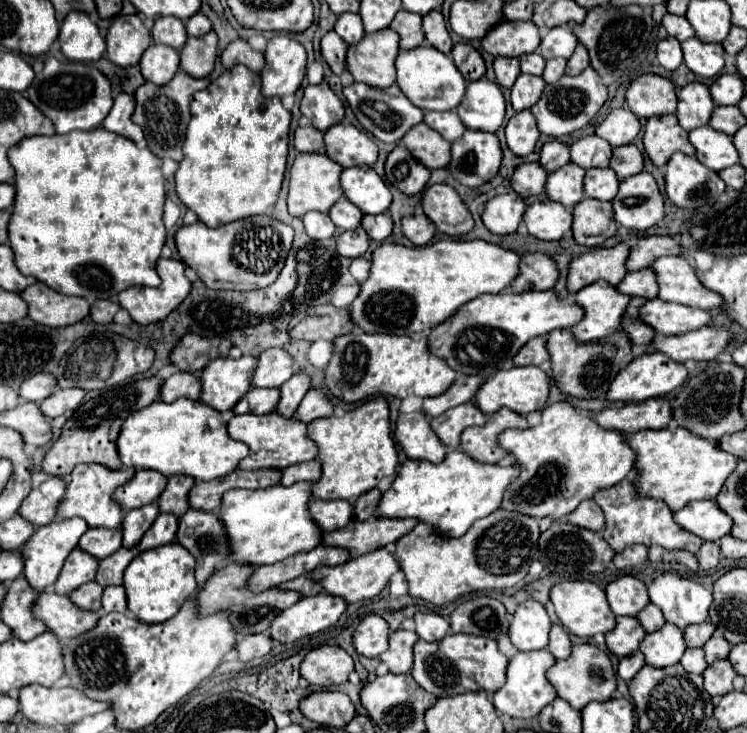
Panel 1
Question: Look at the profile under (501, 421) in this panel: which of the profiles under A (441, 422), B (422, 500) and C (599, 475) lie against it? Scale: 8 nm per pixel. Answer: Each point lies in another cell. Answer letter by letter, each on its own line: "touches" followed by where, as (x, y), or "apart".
A: touches (470, 426)
B: touches (474, 458)
C: touches (505, 430)

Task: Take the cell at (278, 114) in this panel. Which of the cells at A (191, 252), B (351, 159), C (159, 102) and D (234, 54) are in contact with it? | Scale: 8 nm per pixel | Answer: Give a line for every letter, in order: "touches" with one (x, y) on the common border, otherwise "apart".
A: touches (228, 222)
B: apart
C: touches (189, 120)
D: touches (244, 66)

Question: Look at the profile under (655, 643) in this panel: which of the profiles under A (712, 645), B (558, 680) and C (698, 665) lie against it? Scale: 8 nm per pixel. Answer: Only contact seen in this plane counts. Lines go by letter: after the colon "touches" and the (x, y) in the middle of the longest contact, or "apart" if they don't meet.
A: apart
B: apart
C: touches (682, 655)

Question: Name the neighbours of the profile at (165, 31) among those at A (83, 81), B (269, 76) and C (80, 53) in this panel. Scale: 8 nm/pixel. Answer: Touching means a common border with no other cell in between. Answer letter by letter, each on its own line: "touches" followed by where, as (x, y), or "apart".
A: apart
B: apart
C: apart

